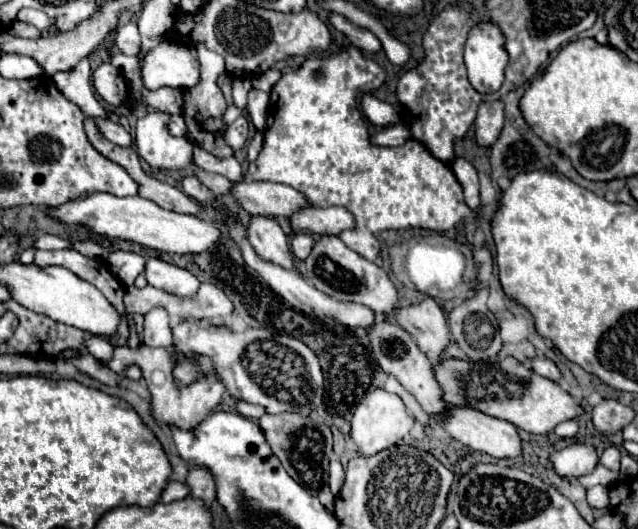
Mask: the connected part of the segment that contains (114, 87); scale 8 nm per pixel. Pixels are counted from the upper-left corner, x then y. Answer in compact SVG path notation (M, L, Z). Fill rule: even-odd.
M101 64L93 74L93 82L97 94L111 106L123 104L129 96L129 86L125 78L111 64Z

